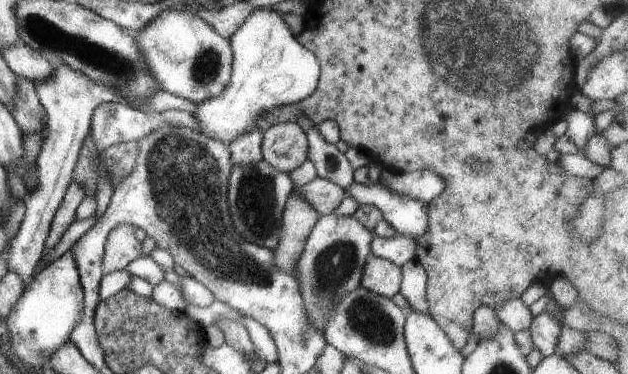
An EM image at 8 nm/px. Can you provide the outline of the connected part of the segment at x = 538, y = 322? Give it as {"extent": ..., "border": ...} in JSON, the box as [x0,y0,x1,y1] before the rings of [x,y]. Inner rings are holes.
{"extent":[529,311,561,357],"border":[[[542,311],[536,317],[532,317],[529,324],[529,335],[535,349],[539,349],[541,357],[553,354],[557,345],[561,323],[555,315]]]}

